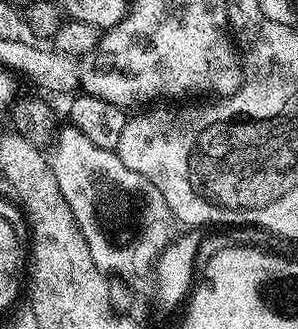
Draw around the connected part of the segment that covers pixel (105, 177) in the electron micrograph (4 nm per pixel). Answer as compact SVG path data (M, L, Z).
M70 124L64 126L64 130L62 127L56 133L53 145L49 150L51 172L56 177L61 195L68 202L68 206L72 209L73 216L88 242L93 260L102 271L111 272L111 262L115 262L115 258L119 258L124 247L116 244L111 250L107 250L107 242L103 242L103 234L99 234L99 226L95 226L95 186L99 186L99 182L119 182L119 186L115 186L115 190L131 190L131 194L139 194L139 190L135 190L135 186L143 186L143 182L127 182L127 178L135 178L137 172L125 168L125 164L119 159L116 151L97 148L85 136L81 136L77 127Z

